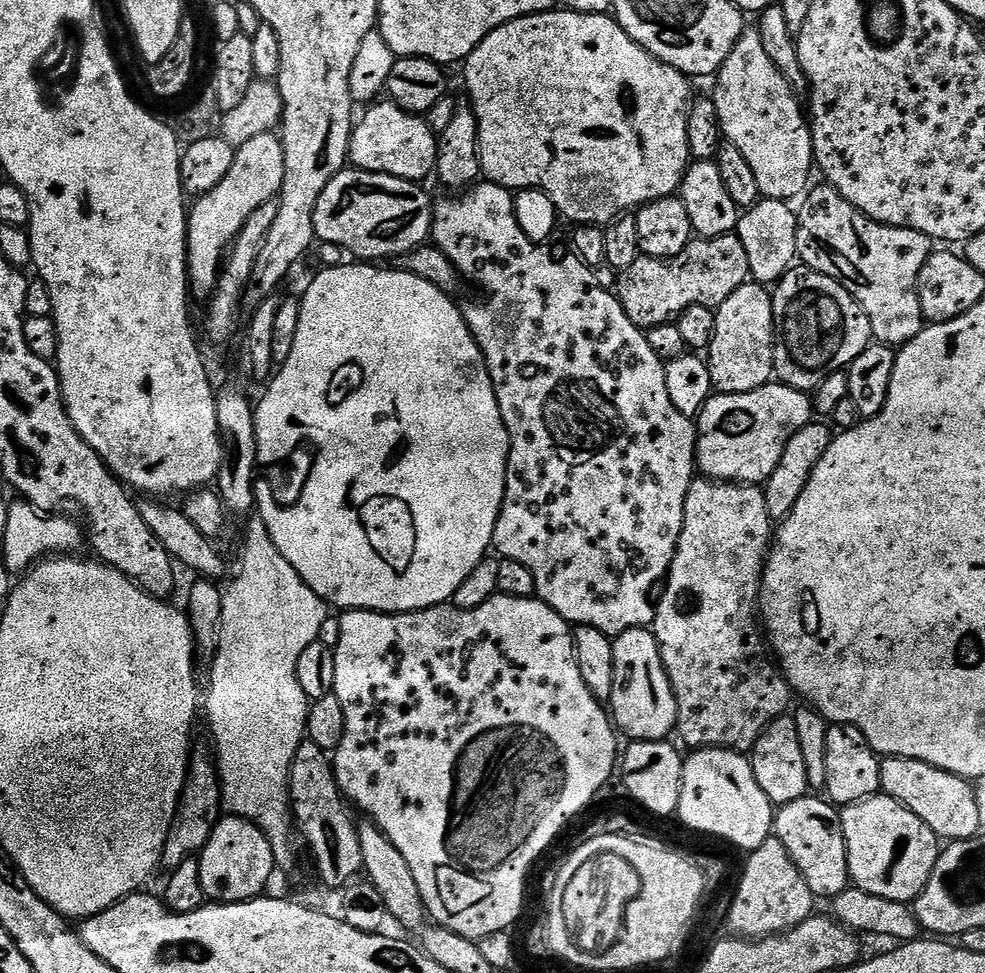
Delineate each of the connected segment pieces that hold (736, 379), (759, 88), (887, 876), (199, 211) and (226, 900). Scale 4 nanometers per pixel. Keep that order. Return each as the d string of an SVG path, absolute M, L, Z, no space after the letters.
M744 284L715 309L714 338L706 349L713 389L717 393L753 392L773 379L772 349L776 342L773 293L763 284Z
M746 30L740 35L740 41L734 46L734 50L730 50L730 58L726 58L726 62L720 68L720 71L716 73L714 77L714 83L716 83L716 93L714 93L714 99L716 102L716 113L720 119L720 130L723 139L729 144L738 146L738 151L741 152L746 158L746 162L750 162L750 170L754 170L754 178L758 178L758 186L760 187L761 197L770 200L783 200L785 202L795 201L797 198L803 197L805 193L809 191L810 183L808 179L811 178L812 172L814 176L814 157L812 155L812 130L809 121L806 119L806 112L800 109L800 104L796 101L797 93L786 82L786 78L778 70L778 66L770 58L770 54L766 50L766 46L760 40L759 31Z
M877 794L839 809L848 851L848 875L857 888L878 898L915 901L926 886L942 851L941 841L902 802Z
M275 131L258 134L250 142L236 148L230 174L205 196L195 197L188 213L188 283L193 297L207 301L216 290L224 257L236 241L236 235L246 226L250 214L266 202L277 199L286 174L284 142Z
M225 815L210 834L208 845L199 853L200 877L202 890L209 901L222 904L237 904L243 900L255 900L265 891L264 888L272 880L272 872L277 871L276 859L268 841L268 834L251 820L244 820L241 816Z

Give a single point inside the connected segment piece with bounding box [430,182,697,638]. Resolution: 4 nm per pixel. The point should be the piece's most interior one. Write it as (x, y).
(600, 461)

